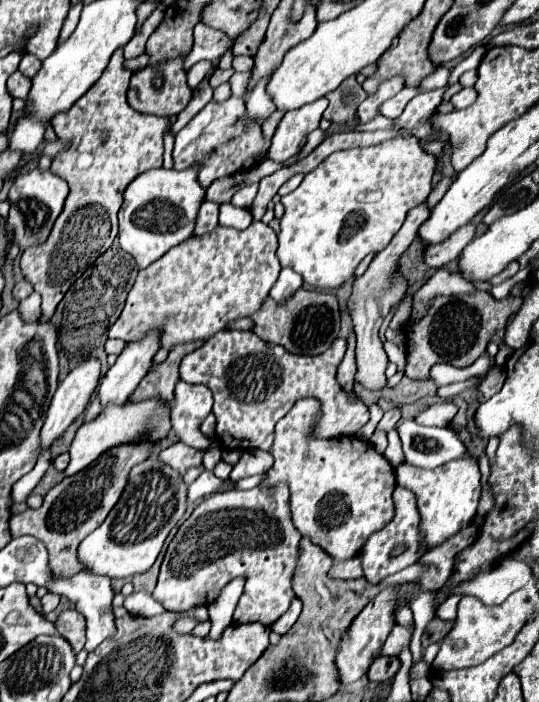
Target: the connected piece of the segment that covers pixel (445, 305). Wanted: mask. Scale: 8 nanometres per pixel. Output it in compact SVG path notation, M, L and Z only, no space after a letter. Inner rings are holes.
M476 292L474 296L438 296L432 300L432 306L420 322L406 326L406 336L414 342L412 354L408 358L406 376L410 378L428 378L428 370L436 362L448 362L452 366L470 366L480 354L486 352L490 338L506 328L508 318L512 318L520 306L522 298L504 298L494 300L490 292Z

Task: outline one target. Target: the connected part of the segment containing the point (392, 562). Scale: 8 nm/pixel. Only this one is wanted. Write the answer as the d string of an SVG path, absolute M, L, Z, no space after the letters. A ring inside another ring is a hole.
M396 486L392 498L394 498L394 516L392 516L392 520L384 528L372 532L368 536L368 540L364 542L360 554L358 554L358 558L362 560L364 576L372 584L376 584L382 578L386 578L386 576L390 576L394 572L400 572L406 566L410 566L410 564L416 562L416 518L420 518L416 514L416 498L414 498L412 492L408 492L402 486ZM398 546L404 546L404 552L398 554L398 556L392 556L392 552Z

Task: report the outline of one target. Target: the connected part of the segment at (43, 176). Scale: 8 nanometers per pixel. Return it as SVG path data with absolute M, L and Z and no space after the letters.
M36 168L28 174L18 176L8 194L8 200L10 200L8 226L12 228L12 234L14 234L12 244L16 244L22 252L32 246L42 244L48 238L56 218L60 216L66 196L68 196L68 184L62 178L58 178L56 174L52 174L50 170L42 172Z

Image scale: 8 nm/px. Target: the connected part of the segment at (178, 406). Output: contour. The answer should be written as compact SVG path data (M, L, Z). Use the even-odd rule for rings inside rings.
M178 380L174 394L176 398L170 412L172 432L188 446L206 448L210 438L200 432L200 424L212 412L212 392L206 386Z

